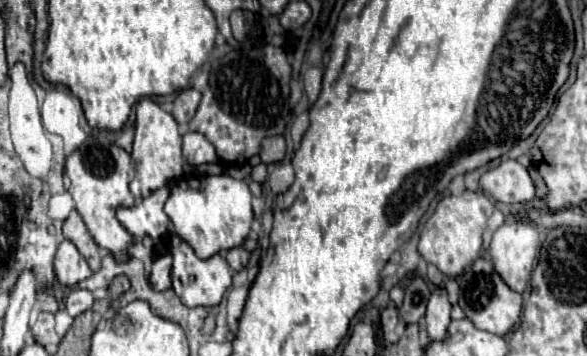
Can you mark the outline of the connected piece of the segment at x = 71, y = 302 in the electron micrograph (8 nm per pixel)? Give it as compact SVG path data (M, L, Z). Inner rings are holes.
M73 289L65 299L65 309L71 317L77 317L79 313L91 309L93 305L93 293L87 289Z

